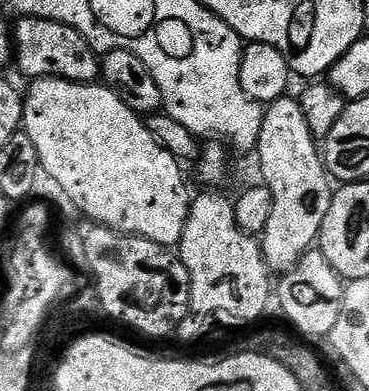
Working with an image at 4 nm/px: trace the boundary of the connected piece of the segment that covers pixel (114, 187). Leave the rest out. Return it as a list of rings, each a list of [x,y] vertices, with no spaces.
[[[41,77],[30,82],[31,90],[26,90],[23,99],[23,124],[22,132],[29,135],[29,139],[33,139],[33,147],[37,147],[37,155],[39,156],[39,164],[42,172],[47,173],[53,180],[59,184],[59,189],[84,213],[85,216],[91,217],[92,222],[100,225],[106,225],[108,229],[116,229],[119,233],[128,233],[134,237],[144,237],[153,243],[161,243],[168,247],[178,246],[179,241],[183,237],[185,231],[185,223],[187,216],[191,210],[192,194],[187,194],[187,185],[183,182],[183,173],[179,170],[181,165],[180,158],[174,157],[165,147],[161,147],[161,143],[157,143],[157,139],[153,139],[153,135],[149,135],[144,118],[140,114],[133,112],[129,107],[125,107],[125,103],[121,103],[121,99],[117,99],[117,95],[113,95],[113,91],[109,91],[107,86],[102,83],[77,83],[76,81],[62,81],[60,77]]]

